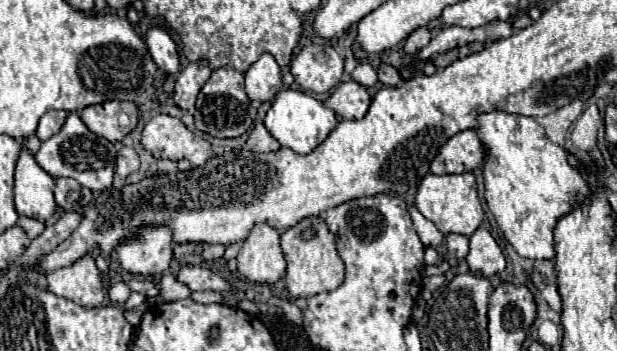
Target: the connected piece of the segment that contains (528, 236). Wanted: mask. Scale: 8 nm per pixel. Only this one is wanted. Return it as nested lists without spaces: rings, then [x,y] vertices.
[[[503,110],[483,112],[477,116],[479,128],[475,130],[483,148],[483,178],[485,200],[499,224],[507,242],[523,256],[531,260],[551,260],[553,252],[553,228],[555,222],[575,210],[579,200],[591,194],[583,174],[577,166],[569,164],[565,150],[553,144],[541,124],[535,118],[509,114]]]

